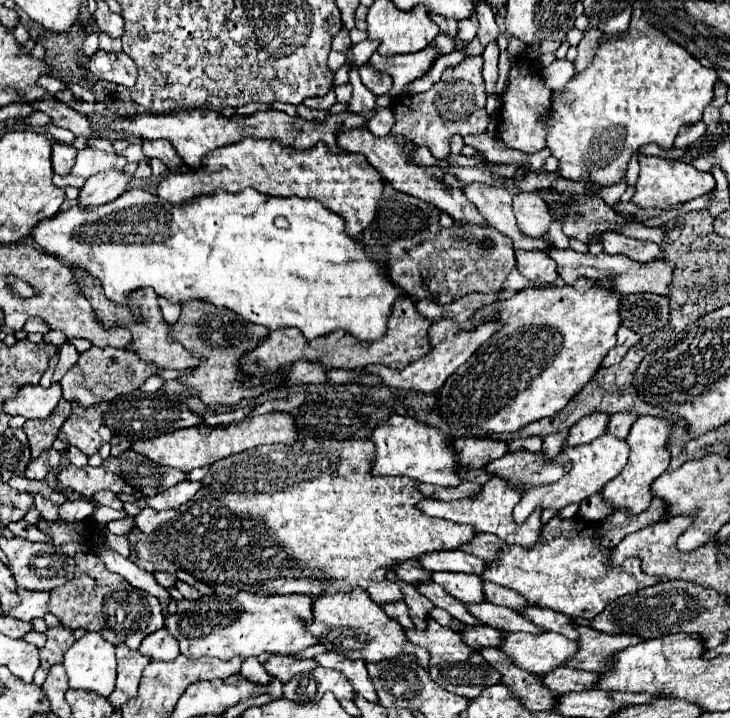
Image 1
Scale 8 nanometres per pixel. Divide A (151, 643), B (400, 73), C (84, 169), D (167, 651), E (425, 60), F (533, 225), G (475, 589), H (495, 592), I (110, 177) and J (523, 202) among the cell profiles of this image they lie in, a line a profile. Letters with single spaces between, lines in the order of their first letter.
A D
B E
C
F J
G
H
I

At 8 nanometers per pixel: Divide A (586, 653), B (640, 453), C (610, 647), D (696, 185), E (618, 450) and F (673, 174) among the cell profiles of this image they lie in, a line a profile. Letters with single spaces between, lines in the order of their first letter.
A C
B
D F
E

